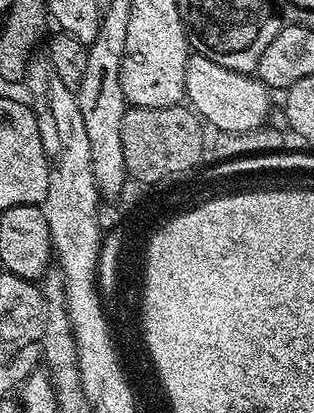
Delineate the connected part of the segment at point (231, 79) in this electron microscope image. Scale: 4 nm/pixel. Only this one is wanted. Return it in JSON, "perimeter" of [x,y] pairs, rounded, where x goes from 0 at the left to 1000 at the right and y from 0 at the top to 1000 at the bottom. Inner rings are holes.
{"perimeter":[[[621,136],[592,160],[589,208],[605,259],[666,305],[672,300],[697,312],[691,317],[701,322],[768,322],[828,310],[847,298],[860,225],[850,208],[815,186],[736,172],[650,136]]]}

